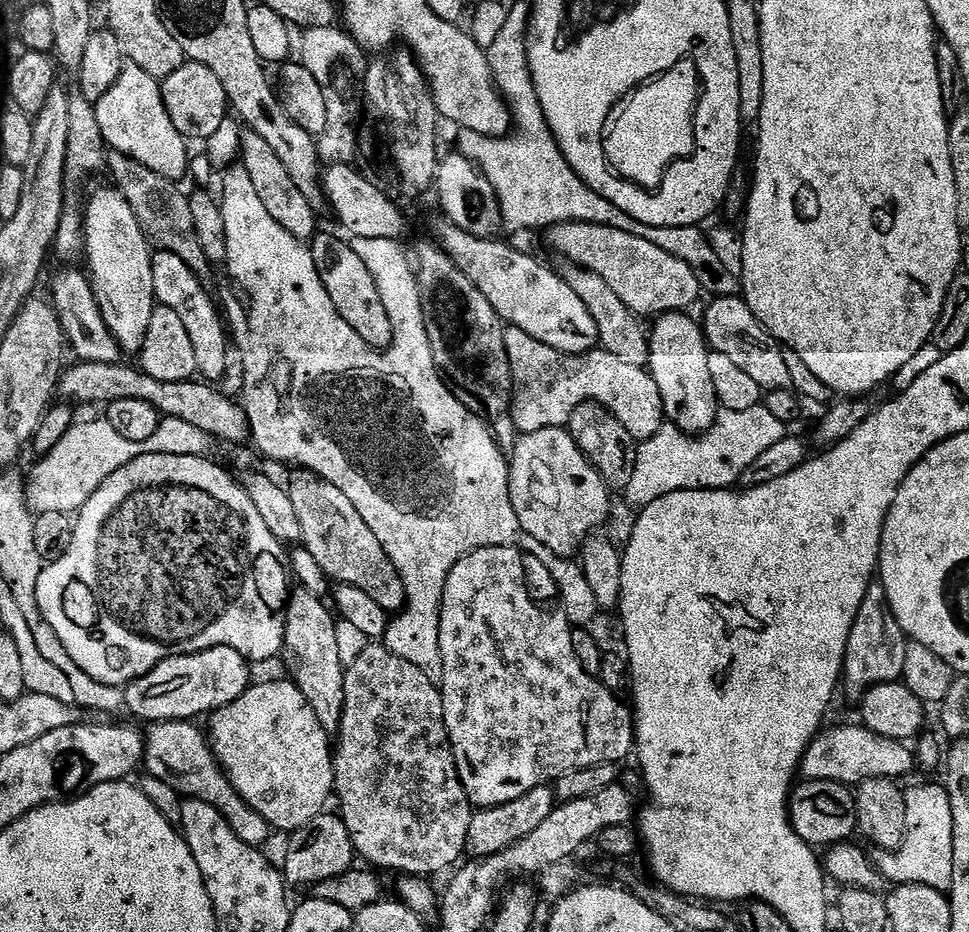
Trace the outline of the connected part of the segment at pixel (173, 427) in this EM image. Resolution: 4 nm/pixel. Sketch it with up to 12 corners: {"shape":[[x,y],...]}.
{"shape":[[173,416],[132,442],[106,418],[77,423],[29,472],[34,513],[77,513],[150,453],[204,456]]}

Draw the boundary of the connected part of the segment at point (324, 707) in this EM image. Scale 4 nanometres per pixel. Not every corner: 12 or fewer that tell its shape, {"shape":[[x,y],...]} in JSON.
{"shape":[[301,586],[284,652],[318,722],[339,733],[346,667],[337,617]]}

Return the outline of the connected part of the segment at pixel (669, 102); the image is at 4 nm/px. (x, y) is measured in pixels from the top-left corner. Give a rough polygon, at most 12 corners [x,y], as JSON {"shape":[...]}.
{"shape":[[692,58],[639,85],[606,132],[613,170],[659,189],[697,149]]}

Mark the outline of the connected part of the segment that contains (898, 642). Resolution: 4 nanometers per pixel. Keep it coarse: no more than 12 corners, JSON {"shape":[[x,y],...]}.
{"shape":[[872,583],[846,642],[843,691],[904,675],[909,642]]}

